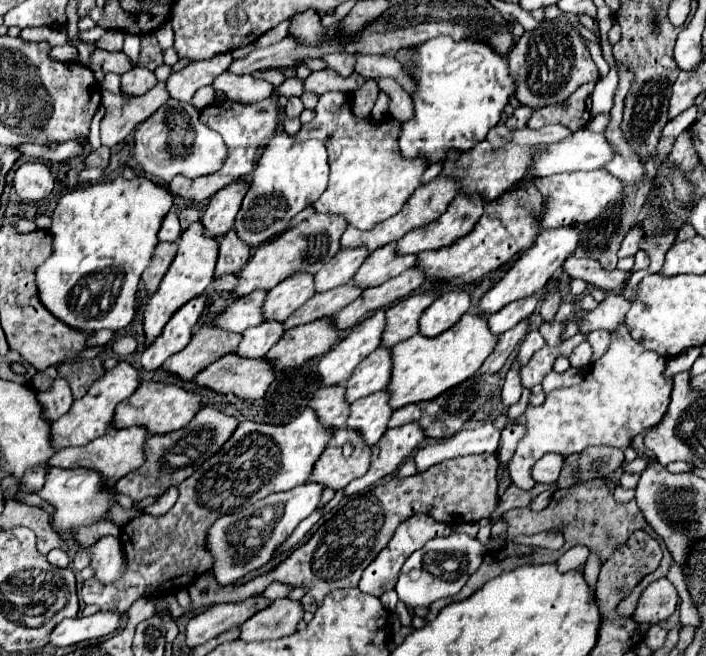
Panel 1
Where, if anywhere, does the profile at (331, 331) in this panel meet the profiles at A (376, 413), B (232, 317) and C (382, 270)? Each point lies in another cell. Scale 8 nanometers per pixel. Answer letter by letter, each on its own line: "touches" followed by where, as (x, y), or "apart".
A: apart
B: apart
C: apart

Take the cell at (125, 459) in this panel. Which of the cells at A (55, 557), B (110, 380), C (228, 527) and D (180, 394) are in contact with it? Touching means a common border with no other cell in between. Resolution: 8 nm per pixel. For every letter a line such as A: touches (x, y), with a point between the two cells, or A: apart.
A: apart
B: touches (85, 443)
C: apart
D: touches (134, 425)

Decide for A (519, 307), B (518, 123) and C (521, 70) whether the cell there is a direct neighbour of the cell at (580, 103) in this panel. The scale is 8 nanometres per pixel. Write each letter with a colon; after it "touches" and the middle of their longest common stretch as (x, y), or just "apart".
A: apart
B: touches (530, 117)
C: touches (567, 97)

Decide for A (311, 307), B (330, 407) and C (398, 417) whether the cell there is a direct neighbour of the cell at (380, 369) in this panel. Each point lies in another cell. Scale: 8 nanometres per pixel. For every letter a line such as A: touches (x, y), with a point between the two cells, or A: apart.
A: apart
B: touches (345, 393)
C: apart

